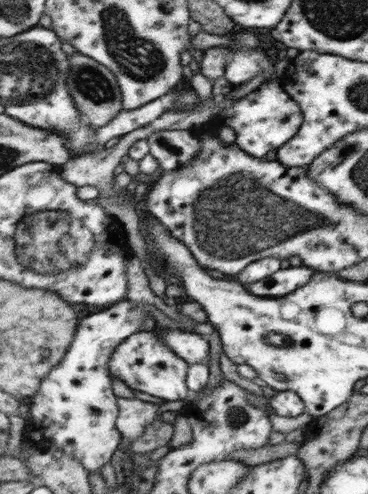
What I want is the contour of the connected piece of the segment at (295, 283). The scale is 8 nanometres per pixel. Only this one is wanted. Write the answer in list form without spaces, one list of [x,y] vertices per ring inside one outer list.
[[[304,264],[290,266],[262,278],[258,282],[248,283],[248,291],[254,295],[278,298],[306,285],[314,272],[312,268]]]

